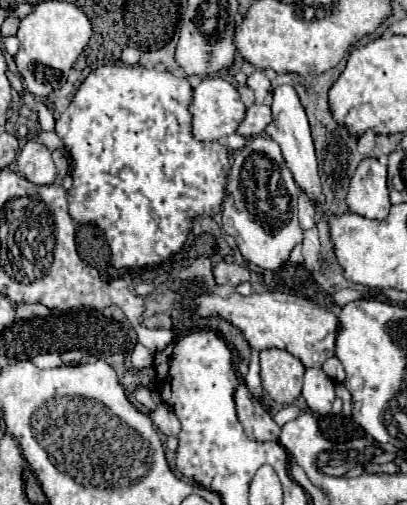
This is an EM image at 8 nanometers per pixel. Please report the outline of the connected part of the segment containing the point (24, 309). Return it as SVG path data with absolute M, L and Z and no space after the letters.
M18 304L16 306L16 316L24 318L24 320L36 318L36 316L48 316L48 314L50 314L50 310L42 304Z

